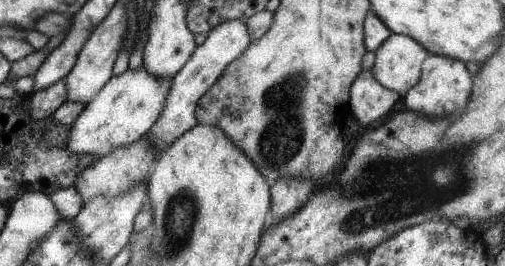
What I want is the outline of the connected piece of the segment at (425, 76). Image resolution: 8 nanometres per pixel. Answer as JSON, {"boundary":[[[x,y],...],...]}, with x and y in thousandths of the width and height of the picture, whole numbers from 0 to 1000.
{"boundary":[[[850,203],[836,229],[828,308],[798,353],[800,398],[840,436],[883,436],[887,421],[911,414],[927,383],[931,308],[931,278],[911,226]]]}

